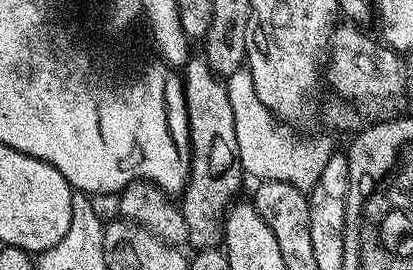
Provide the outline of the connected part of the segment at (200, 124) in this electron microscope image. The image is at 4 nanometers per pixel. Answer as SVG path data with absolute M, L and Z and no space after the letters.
M191 57L184 67L182 90L186 94L190 133L190 175L180 195L184 221L188 223L188 243L195 251L221 247L226 233L226 214L239 197L244 171L236 144L236 120L228 100L226 83L212 70L205 57Z

